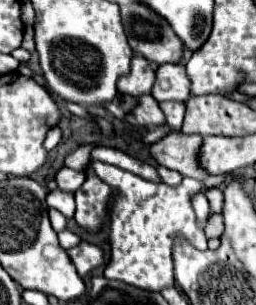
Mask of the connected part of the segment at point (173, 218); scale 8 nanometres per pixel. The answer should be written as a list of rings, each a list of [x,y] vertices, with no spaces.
[[[91,161],[95,173],[115,189],[111,205],[111,261],[105,267],[107,279],[173,279],[173,243],[177,237],[187,239],[197,249],[207,249],[207,237],[191,207],[191,193],[205,187],[217,187],[225,177],[209,177],[205,183],[185,177],[181,185],[157,185],[129,171],[101,161]]]

